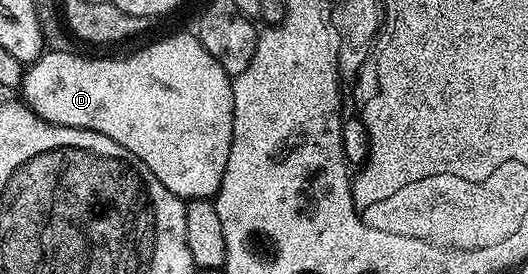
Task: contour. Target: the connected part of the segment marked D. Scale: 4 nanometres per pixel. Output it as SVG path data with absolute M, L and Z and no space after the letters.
M196 35L189 36L165 36L162 40L157 40L154 44L149 44L146 48L141 48L138 52L133 52L130 56L125 56L122 60L88 60L85 56L76 56L76 51L54 52L52 50L42 51L41 57L34 60L32 64L25 69L25 77L21 80L19 89L20 99L35 113L39 118L43 118L48 124L58 124L59 126L71 126L72 128L90 128L92 132L103 134L111 138L111 142L119 142L135 158L139 158L171 190L171 194L180 196L182 200L208 200L216 197L217 191L221 188L223 182L223 170L227 170L227 154L231 154L231 138L233 137L233 81L225 73L223 66L197 39Z

